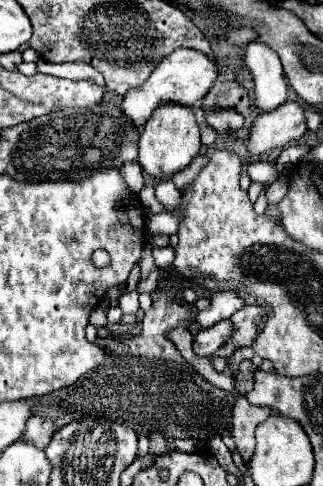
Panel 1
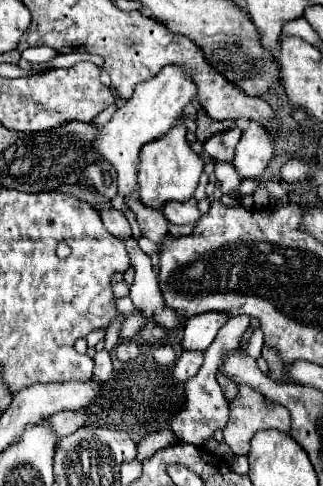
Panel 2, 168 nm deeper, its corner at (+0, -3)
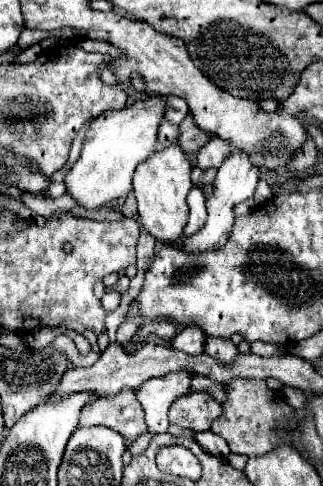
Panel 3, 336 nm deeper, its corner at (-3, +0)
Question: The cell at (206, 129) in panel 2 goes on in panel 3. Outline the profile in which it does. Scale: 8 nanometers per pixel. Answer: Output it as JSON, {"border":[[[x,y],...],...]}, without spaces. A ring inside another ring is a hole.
{"border":[[[185,116],[183,122],[179,124],[179,146],[185,154],[191,154],[191,152],[197,152],[199,148],[203,148],[207,142],[209,142],[209,134],[199,130],[195,124],[193,124],[193,118],[191,116]]]}

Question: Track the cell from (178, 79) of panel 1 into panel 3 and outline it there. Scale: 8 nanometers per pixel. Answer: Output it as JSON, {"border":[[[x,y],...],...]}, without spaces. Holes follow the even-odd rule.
{"border":[[[143,98],[121,110],[109,110],[97,116],[85,134],[77,162],[65,174],[65,192],[87,210],[97,210],[115,198],[125,198],[133,190],[131,178],[135,168],[155,154],[157,128],[165,118],[163,110],[163,100]]]}

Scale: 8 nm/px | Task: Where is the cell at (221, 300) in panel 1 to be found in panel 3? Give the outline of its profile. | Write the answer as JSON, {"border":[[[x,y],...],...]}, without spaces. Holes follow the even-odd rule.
{"border":[[[187,326],[171,340],[171,348],[181,350],[185,354],[201,354],[203,344],[205,344],[205,334],[197,326]]]}

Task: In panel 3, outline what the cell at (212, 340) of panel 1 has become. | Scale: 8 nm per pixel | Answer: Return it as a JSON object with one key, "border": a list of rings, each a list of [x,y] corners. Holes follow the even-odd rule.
{"border":[[[169,372],[161,378],[147,380],[135,390],[137,400],[145,410],[145,422],[151,434],[167,432],[167,410],[181,394],[185,396],[189,392],[191,378],[191,372]]]}

